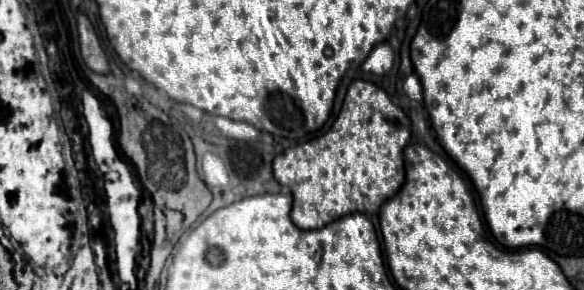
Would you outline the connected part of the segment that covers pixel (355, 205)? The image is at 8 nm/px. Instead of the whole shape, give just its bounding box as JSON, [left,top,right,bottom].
[273,80,411,230]

